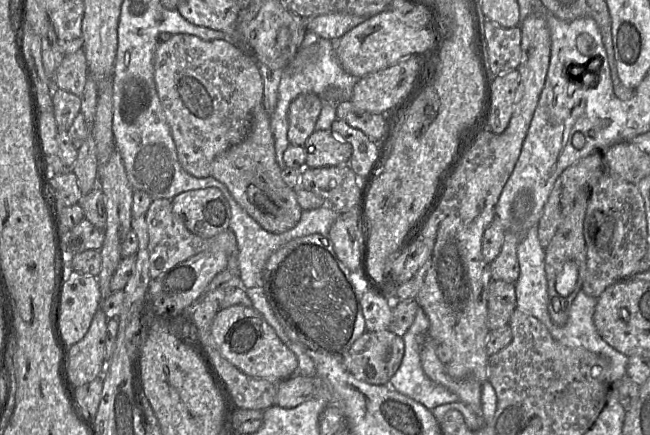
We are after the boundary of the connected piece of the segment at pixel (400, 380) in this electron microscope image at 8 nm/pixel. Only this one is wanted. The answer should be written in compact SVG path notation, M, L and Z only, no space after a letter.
M419 306L413 324L403 336L405 344L404 357L399 369L391 378L389 386L395 391L413 399L425 406L428 410L432 411L438 406L459 401L459 398L447 388L434 383L423 371L420 359L420 350L423 343L427 340L429 325L430 323L426 312L421 306Z

